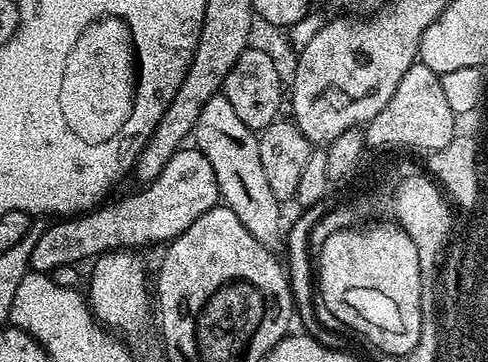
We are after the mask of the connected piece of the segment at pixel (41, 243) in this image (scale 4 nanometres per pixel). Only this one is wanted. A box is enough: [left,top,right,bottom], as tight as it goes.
[29,147,221,274]

